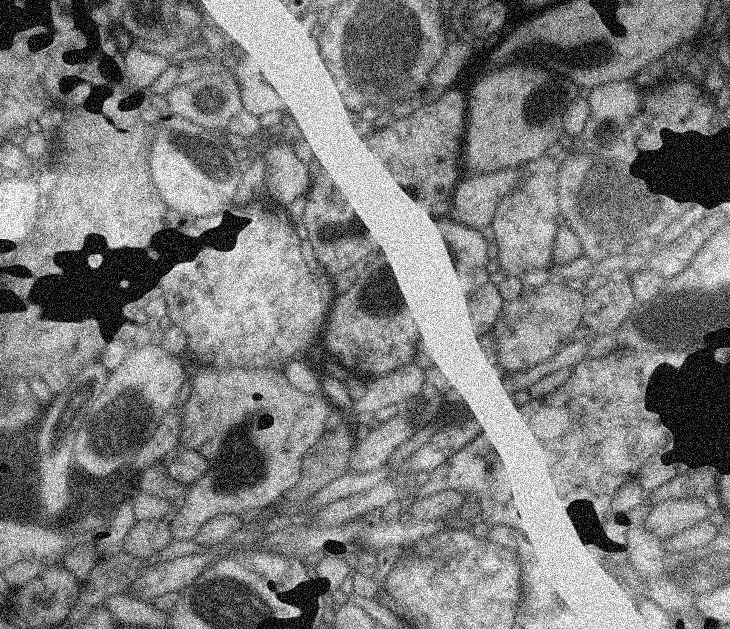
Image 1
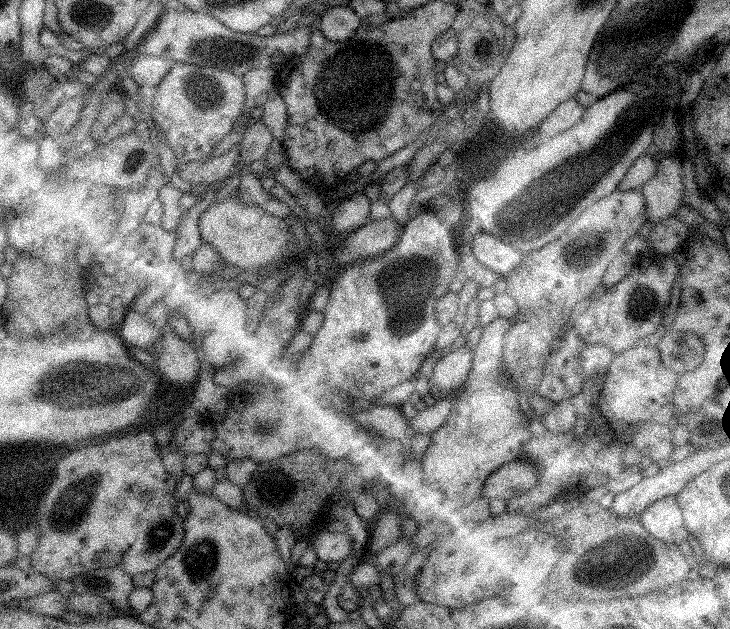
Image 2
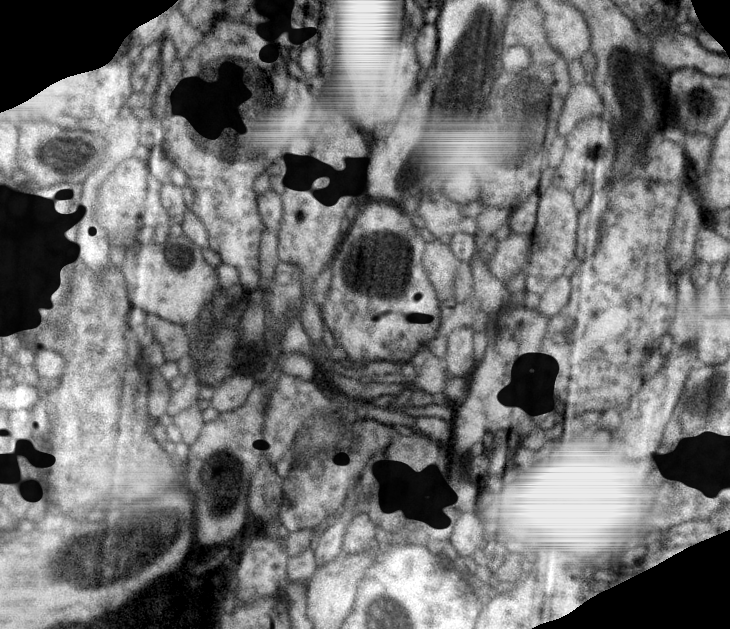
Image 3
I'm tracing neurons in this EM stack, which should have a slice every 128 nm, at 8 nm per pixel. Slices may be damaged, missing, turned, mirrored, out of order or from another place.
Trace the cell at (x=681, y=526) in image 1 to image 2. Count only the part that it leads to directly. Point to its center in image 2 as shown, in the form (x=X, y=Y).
(x=662, y=520)

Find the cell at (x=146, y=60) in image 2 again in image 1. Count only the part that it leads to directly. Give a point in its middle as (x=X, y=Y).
(x=144, y=68)

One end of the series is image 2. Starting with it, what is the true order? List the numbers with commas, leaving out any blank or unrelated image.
2, 3, 1

